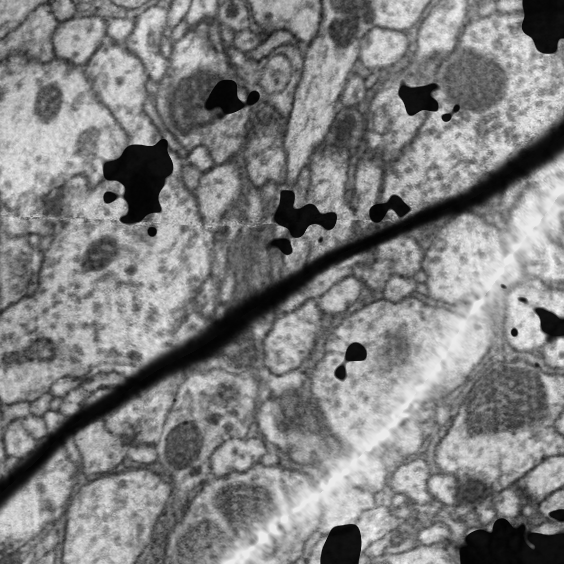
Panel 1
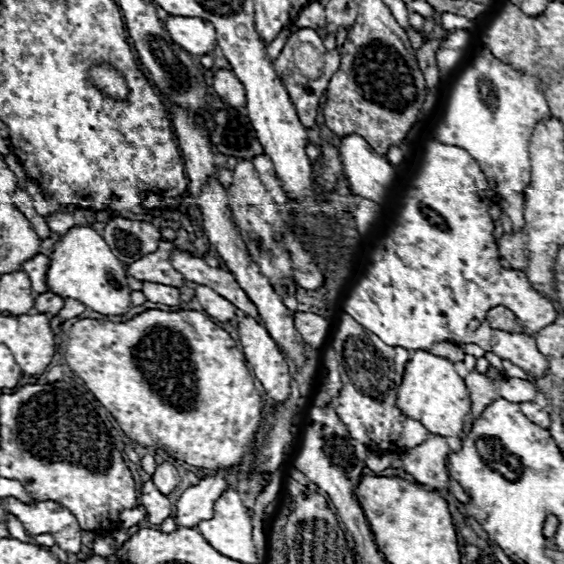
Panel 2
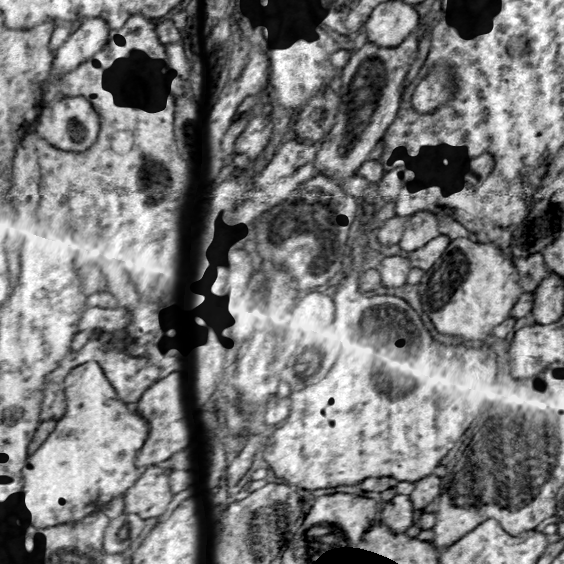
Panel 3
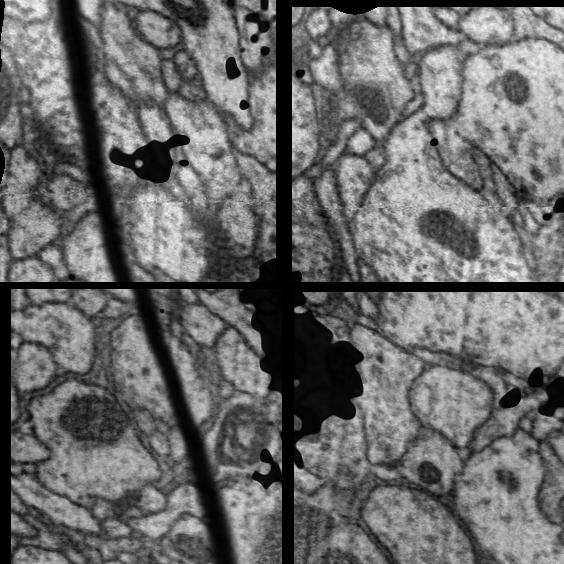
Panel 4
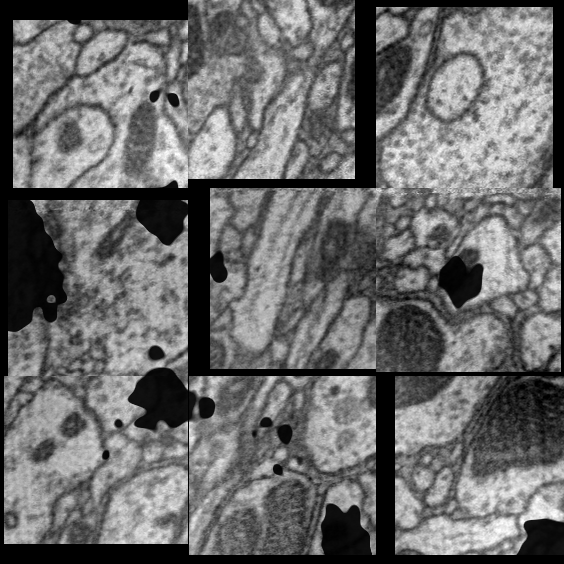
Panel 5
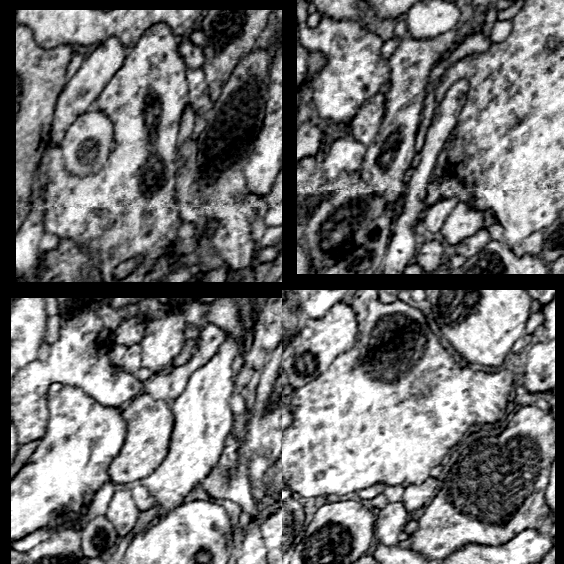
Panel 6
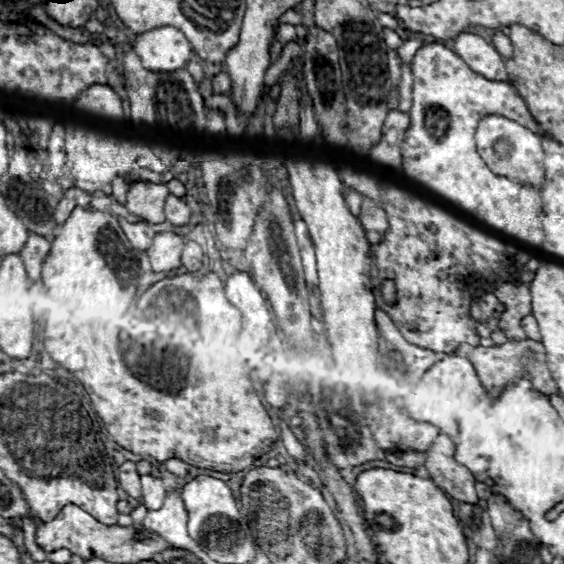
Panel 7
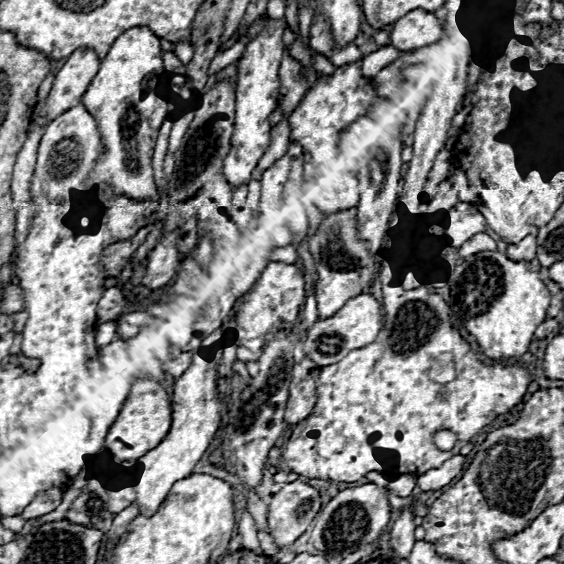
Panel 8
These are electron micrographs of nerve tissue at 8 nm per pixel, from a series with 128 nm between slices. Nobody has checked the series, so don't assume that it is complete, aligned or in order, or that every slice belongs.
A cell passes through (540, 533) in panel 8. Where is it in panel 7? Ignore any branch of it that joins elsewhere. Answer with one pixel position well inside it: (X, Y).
(73, 529)

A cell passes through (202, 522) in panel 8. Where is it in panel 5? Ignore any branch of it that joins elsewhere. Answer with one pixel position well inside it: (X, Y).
(139, 528)

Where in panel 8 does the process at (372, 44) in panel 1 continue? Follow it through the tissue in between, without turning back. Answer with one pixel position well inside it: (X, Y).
(410, 33)

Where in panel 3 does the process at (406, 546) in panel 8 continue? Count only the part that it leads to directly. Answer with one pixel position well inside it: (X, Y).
(398, 516)

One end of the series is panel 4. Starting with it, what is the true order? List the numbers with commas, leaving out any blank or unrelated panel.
4, 1, 2, 5, 7, 3, 6, 8

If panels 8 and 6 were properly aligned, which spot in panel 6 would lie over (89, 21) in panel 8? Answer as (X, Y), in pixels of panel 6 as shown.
(113, 22)

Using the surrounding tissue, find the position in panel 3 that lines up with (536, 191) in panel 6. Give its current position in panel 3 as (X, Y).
(505, 196)

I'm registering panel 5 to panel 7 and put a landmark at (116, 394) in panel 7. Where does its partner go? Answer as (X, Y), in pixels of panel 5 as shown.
(460, 401)

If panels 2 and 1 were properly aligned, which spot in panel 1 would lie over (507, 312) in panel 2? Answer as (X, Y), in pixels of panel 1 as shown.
(35, 339)

